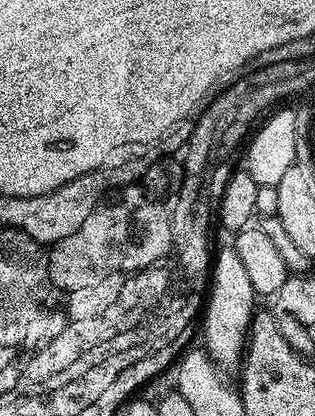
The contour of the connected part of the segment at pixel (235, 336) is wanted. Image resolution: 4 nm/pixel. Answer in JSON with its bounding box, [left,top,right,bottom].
[201,244,257,372]

